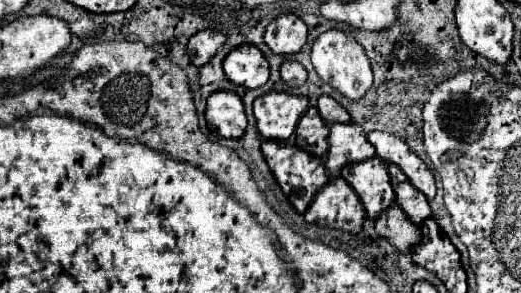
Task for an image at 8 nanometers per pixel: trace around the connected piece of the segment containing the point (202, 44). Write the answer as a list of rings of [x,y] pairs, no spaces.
[[[201,31],[201,33],[193,35],[193,37],[189,39],[189,45],[187,45],[191,63],[193,63],[195,67],[207,65],[207,63],[213,59],[213,55],[217,53],[217,49],[223,47],[223,43],[225,43],[225,35],[221,35],[221,33]]]

